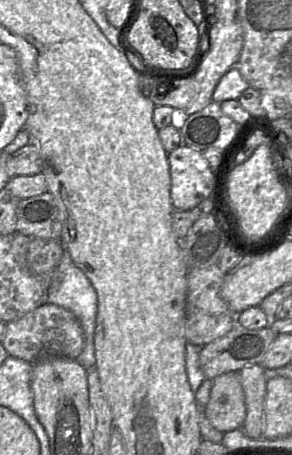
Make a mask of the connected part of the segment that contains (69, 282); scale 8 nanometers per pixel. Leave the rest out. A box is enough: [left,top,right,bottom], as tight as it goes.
[47,250,98,370]

